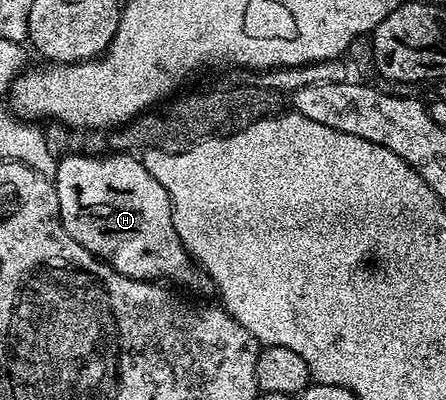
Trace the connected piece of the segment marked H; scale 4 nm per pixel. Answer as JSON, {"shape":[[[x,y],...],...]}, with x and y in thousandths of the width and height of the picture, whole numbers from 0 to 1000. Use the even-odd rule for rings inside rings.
{"shape":[[[242,380],[235,395],[213,395],[206,385],[137,393],[121,463],[148,580],[157,580],[184,620],[256,668],[274,690],[321,705],[397,705],[430,725],[469,713],[464,685],[424,645],[422,625],[390,570],[372,470],[336,440],[312,393],[287,380]]]}

